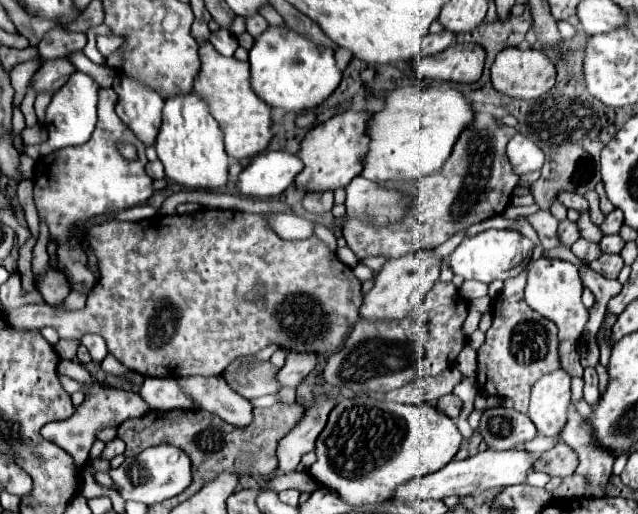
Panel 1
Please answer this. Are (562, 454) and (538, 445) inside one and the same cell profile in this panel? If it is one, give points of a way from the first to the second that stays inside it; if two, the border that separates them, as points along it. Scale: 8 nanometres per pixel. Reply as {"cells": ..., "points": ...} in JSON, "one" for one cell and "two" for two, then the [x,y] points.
{"cells":"two","points":[[536,457],[540,456],[540,454],[544,453],[546,450],[553,448],[560,440]]}

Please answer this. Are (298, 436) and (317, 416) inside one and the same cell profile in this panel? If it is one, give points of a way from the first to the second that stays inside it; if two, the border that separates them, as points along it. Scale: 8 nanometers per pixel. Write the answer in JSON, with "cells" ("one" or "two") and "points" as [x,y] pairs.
{"cells":"one","points":[[307,426]]}

